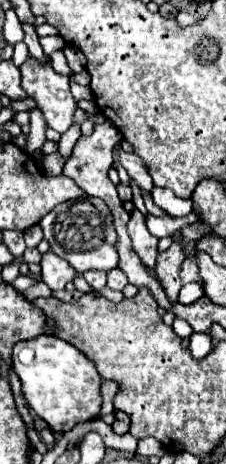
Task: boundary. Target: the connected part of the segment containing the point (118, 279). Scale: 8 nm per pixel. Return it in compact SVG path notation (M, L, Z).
M112 269L108 271L108 287L122 291L128 285L128 277L124 277L122 269Z

